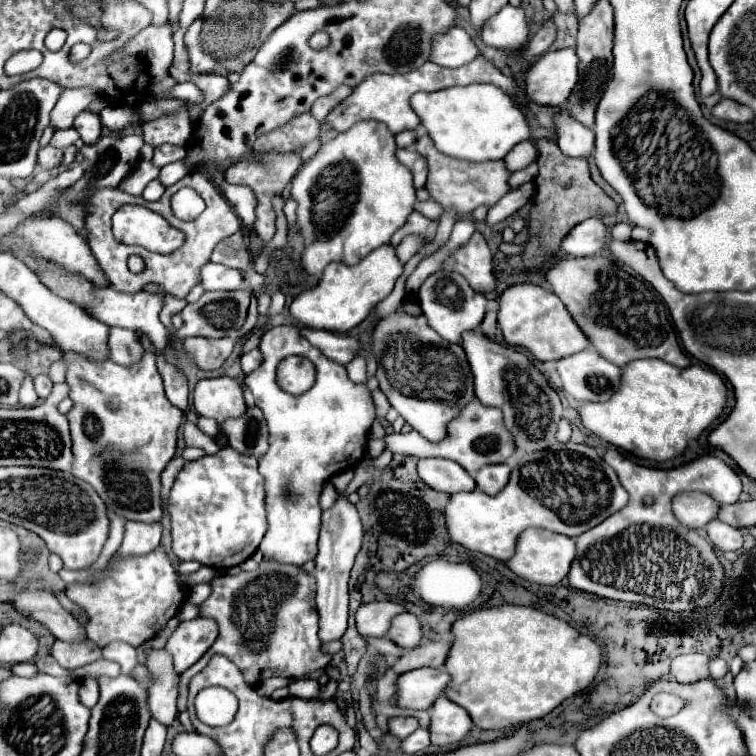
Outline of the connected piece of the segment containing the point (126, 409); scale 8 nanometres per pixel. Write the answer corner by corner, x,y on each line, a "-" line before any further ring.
65,352
63,358
69,364
67,384
71,388
69,398
73,400
73,408
67,414
73,440
71,474
79,480
89,482
95,488
95,492
103,498
107,508
115,514
143,524
161,522
163,512
159,496
159,474
177,452
177,430
185,416
165,396
163,380
155,366
157,358
151,352
147,352
145,360
141,360
141,364
135,364
133,368
121,368
115,362
93,364
89,360
81,360
81,356
73,356
73,352

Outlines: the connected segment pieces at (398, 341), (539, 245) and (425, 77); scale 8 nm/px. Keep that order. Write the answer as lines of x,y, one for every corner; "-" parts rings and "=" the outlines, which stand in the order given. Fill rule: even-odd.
393,312
373,330
371,350
377,354
379,388
389,398
391,406
429,442
439,442
447,436
447,426
461,414
461,408
475,400
473,374
459,344
441,340
427,326
425,316
407,316
=
539,140
539,174
535,178
535,196
531,206
531,216
527,222
529,240
525,246
523,268
541,268
549,266
555,256
559,256
559,242
561,238
579,222
587,218
603,218
617,214
617,202
611,200
589,176
587,160
577,160
565,156
559,146
551,140
=
479,54
475,60
471,60
465,66
459,66
459,68
443,68
443,66
435,66
433,62
425,62
421,68
411,70
407,74
373,74
373,76
367,76
359,86
353,88
353,94
349,98
345,98
337,108
333,108
329,112
327,122
337,132
345,132
363,120
383,122
383,124
387,124
387,128
393,134
403,132
403,130
415,130
419,126
419,120
417,120
417,114
409,106
409,96
413,96
419,90
435,92
435,90
457,86
457,84
473,84
473,82
491,82
491,84
499,86
501,90
505,90
523,110
529,110
527,98
523,96
521,86
513,78
505,76
491,60
487,60
483,54

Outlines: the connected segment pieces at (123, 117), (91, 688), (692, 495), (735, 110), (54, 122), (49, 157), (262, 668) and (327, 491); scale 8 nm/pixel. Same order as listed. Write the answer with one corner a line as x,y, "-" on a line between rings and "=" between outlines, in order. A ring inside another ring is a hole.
105,106
105,108
99,112
99,116
101,116
103,126
107,126
109,130
115,130
115,132
119,132
119,130
123,130
125,126
129,126
131,122
137,122
137,120
139,120
139,114
137,114
137,112
133,112
133,110
123,110
123,108
119,108
119,106
=
83,678
81,682
81,688
79,688
79,698
81,702
87,706
87,708
93,708
93,704
97,704
99,700
99,684
97,684
97,678
=
683,492
673,498
673,514
687,528
703,528
709,520
717,518
717,508
719,508
719,504
703,492
=
721,100
719,104
713,106
711,114
717,120
725,120
725,122
749,122
749,120
753,120
753,112
735,100
=
89,86
83,88
67,88
55,108
51,110
51,126
55,130
61,128
71,128
73,120
79,112
83,112
93,100
97,98
97,92
=
45,146
45,148
41,148
39,150
41,154
41,160
39,160
39,156
37,156
37,164
41,164
41,168
45,168
45,170
53,170
53,168
57,168
59,166
59,162
61,162
61,158
63,158
63,150
61,148
55,148
55,146
=
261,562
255,572
241,572
237,576
217,576
211,582
211,596
199,606
199,616
211,618
219,626
219,636
213,646
181,674
179,680
179,712
187,704
187,684
199,674
213,654
223,654
239,666
245,682
259,684
271,676
301,678
309,672
325,668
331,660
323,654
317,638
317,610
315,610
315,578
301,568
=
327,482
325,488
323,488
323,494
321,494
321,508
323,510
325,508
331,508
333,502
335,502
335,498
337,498
337,490
335,490
333,482

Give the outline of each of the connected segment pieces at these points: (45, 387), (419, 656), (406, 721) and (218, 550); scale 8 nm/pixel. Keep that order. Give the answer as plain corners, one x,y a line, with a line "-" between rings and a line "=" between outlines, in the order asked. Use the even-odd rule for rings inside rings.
39,374
35,380
35,392
39,394
39,398
47,398
49,394
51,394
51,388
53,388
53,382
49,380
49,376
47,374
=
423,642
411,650
405,650
405,654
397,658
391,670
399,674
399,672
413,670
413,668
423,668
423,666
439,668
443,666
447,658
447,650
449,650
449,642
=
397,716
397,718
389,718
389,720
385,722
385,728
387,728
387,732
393,734
395,738
403,740
403,738
409,736
413,730
419,728
419,722
417,722
417,718
413,718
413,716
=
221,448
213,456
185,462
169,494
173,554
179,560
197,560
215,570
245,562
259,546
265,530
265,490
253,456

